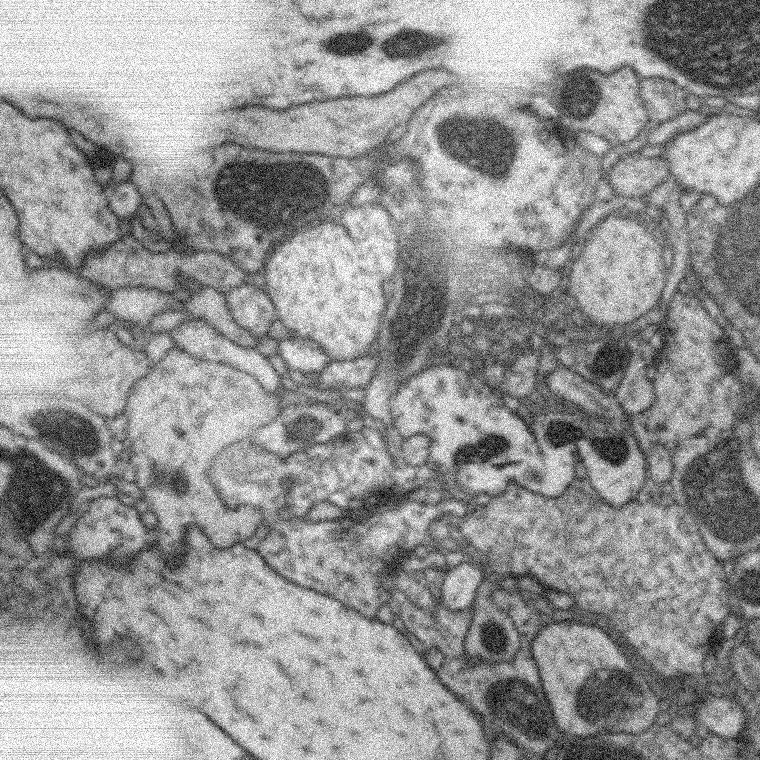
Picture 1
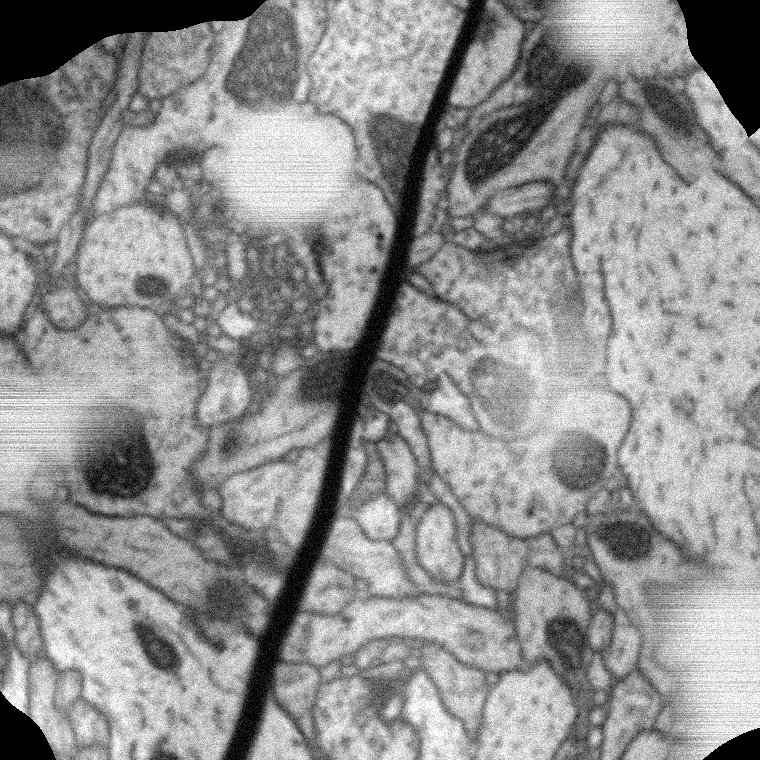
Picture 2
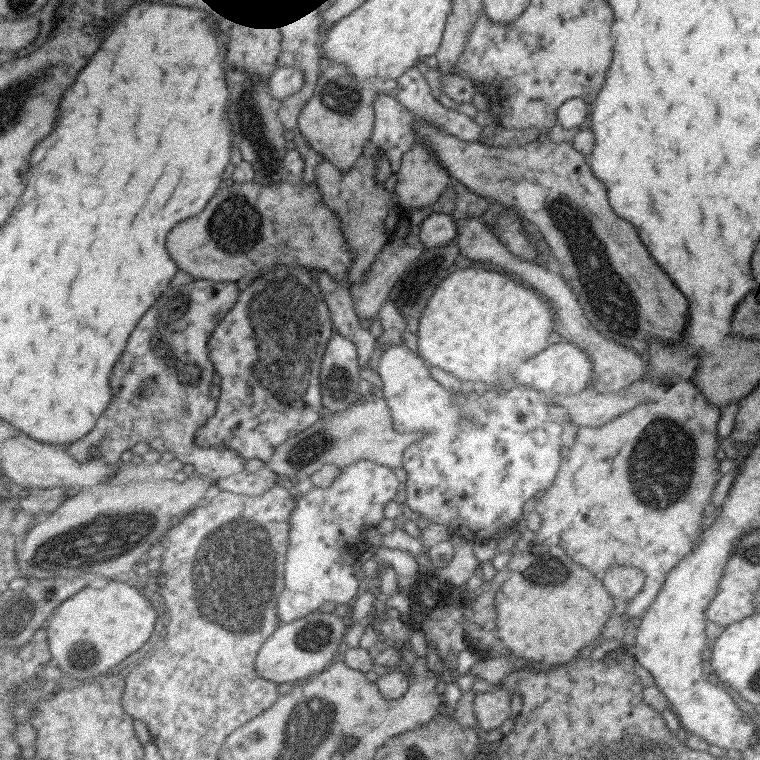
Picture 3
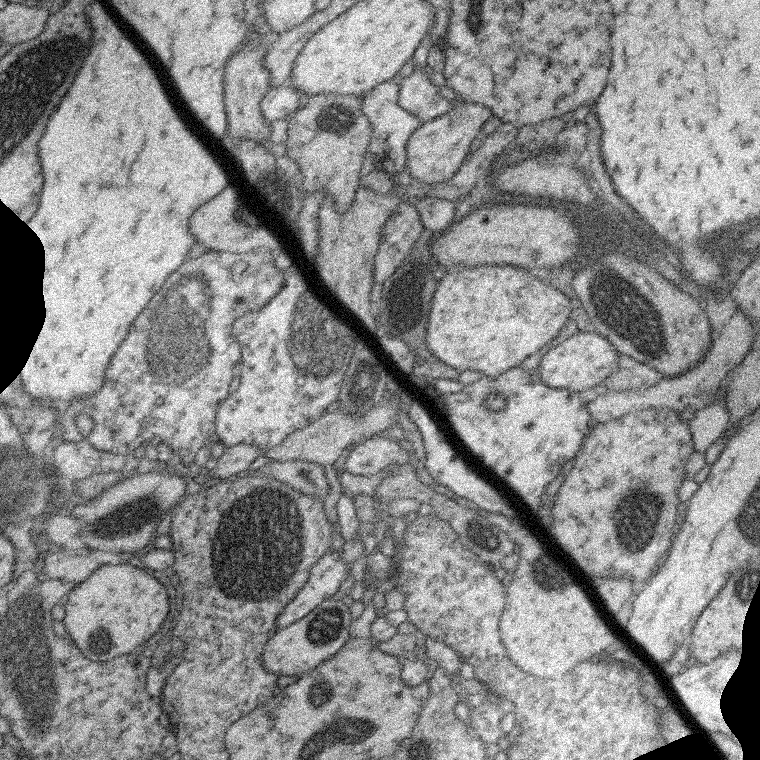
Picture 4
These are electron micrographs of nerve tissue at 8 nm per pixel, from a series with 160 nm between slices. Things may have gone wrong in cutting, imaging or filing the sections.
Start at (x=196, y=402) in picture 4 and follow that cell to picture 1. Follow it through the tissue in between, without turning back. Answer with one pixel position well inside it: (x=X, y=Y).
(x=346, y=559)

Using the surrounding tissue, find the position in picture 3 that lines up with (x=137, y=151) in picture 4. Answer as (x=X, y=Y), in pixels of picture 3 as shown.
(x=110, y=176)

